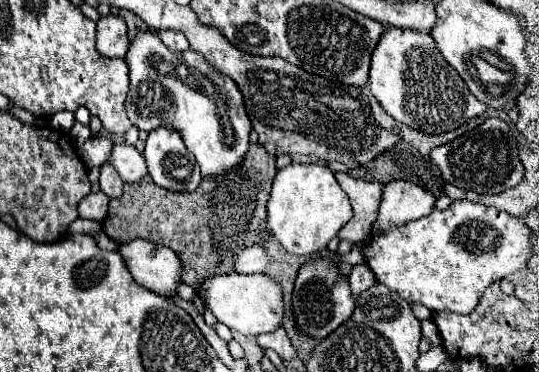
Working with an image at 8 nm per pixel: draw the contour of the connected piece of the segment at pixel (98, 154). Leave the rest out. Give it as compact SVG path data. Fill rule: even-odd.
M91 136L83 146L79 146L77 154L83 158L87 168L99 168L109 160L113 152L113 142L103 136Z

